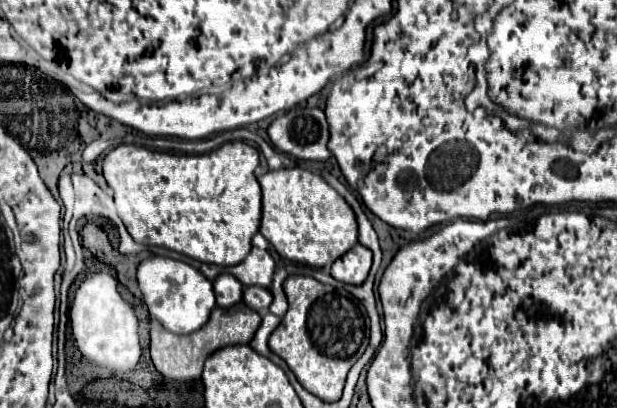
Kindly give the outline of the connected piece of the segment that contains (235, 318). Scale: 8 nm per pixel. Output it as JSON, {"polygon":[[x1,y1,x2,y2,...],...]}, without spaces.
{"polygon":[[236,303,234,307,228,307,228,309,222,309,222,307,216,307,210,315,210,321,198,329,196,333,190,333,190,335,174,335,170,331,166,331,158,321,152,321,150,325,150,337,152,337,152,343,150,343,150,355,152,355,152,361,156,365,156,369,168,377,168,379,174,379,174,381,196,381,200,375,202,375,202,369,204,369,204,361,218,349,222,347,228,347,228,345,248,345,254,337,254,333,258,331,258,325,260,325,260,315,252,309,248,309,244,303]]}

